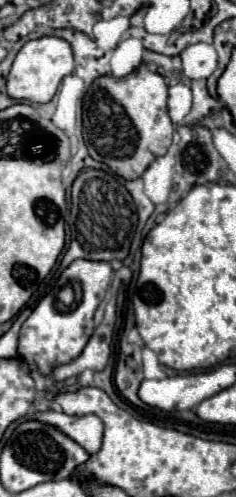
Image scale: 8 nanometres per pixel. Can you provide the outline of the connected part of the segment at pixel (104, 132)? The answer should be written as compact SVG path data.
M144 64L138 72L116 80L100 76L84 96L84 142L94 160L104 162L124 180L138 180L156 156L168 152L174 138L174 124L166 110L168 86L158 72L150 72Z

